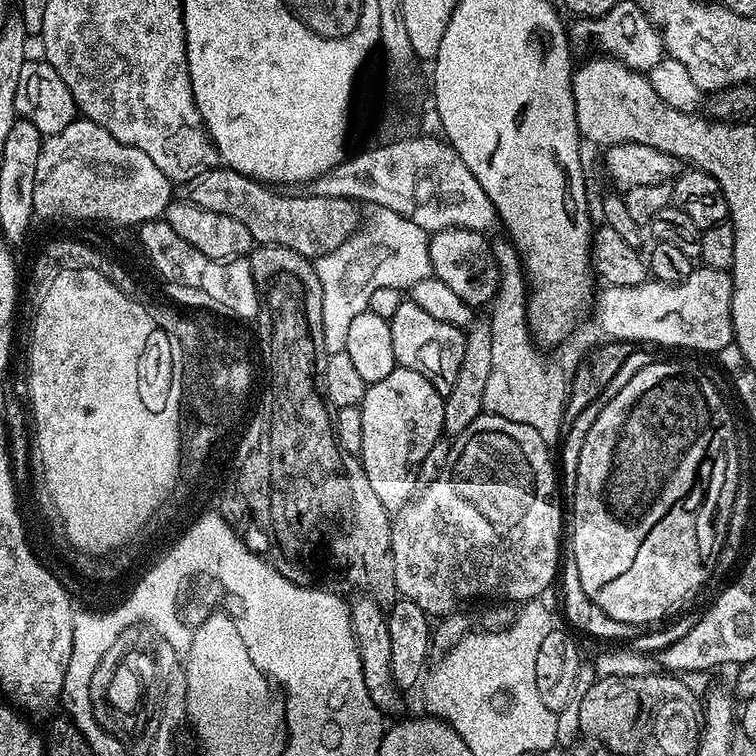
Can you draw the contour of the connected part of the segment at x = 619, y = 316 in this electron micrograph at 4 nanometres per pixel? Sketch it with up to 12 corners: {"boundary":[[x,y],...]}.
{"boundary":[[732,277],[607,285],[605,337],[718,354],[733,343]]}

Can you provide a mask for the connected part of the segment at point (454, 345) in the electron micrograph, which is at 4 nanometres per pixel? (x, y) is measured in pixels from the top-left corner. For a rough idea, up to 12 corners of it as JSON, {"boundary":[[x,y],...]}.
{"boundary":[[411,298],[388,321],[394,358],[442,394],[464,364],[461,329]]}

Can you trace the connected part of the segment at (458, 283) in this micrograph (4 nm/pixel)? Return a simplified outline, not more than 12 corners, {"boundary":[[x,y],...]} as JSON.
{"boundary":[[489,237],[428,238],[432,275],[462,302],[491,305],[500,271]]}

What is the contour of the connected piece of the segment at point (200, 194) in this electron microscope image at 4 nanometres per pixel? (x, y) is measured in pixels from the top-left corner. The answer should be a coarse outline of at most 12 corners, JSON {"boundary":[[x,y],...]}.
{"boundary":[[227,166],[185,199],[253,243],[311,260],[356,234],[355,201],[281,191]]}

